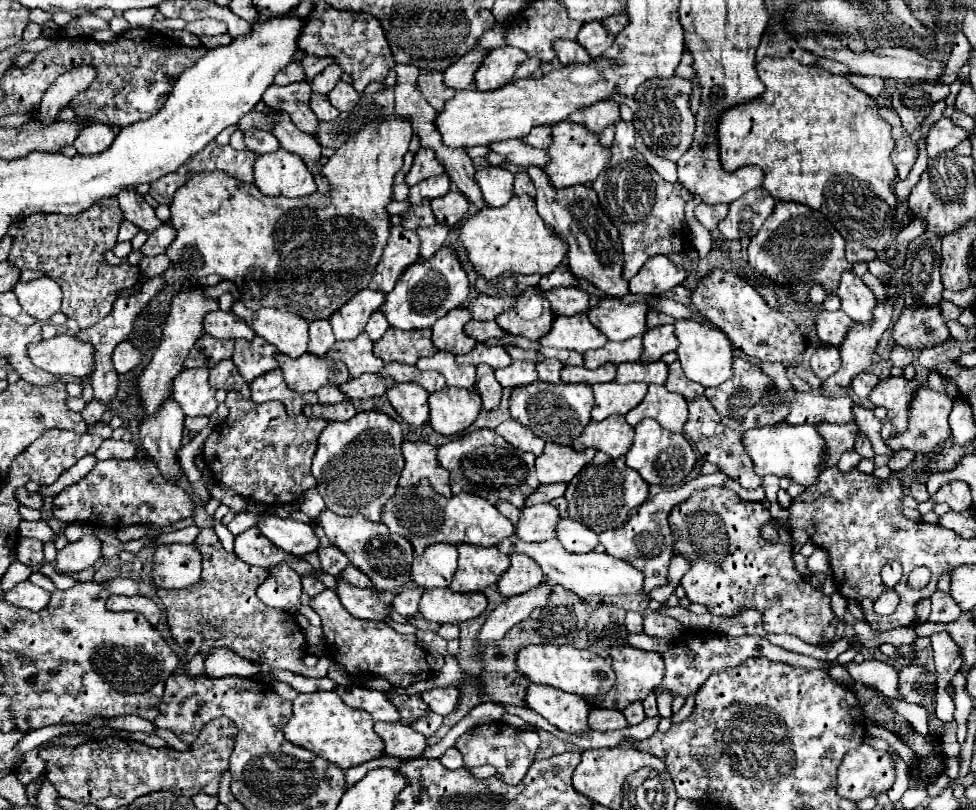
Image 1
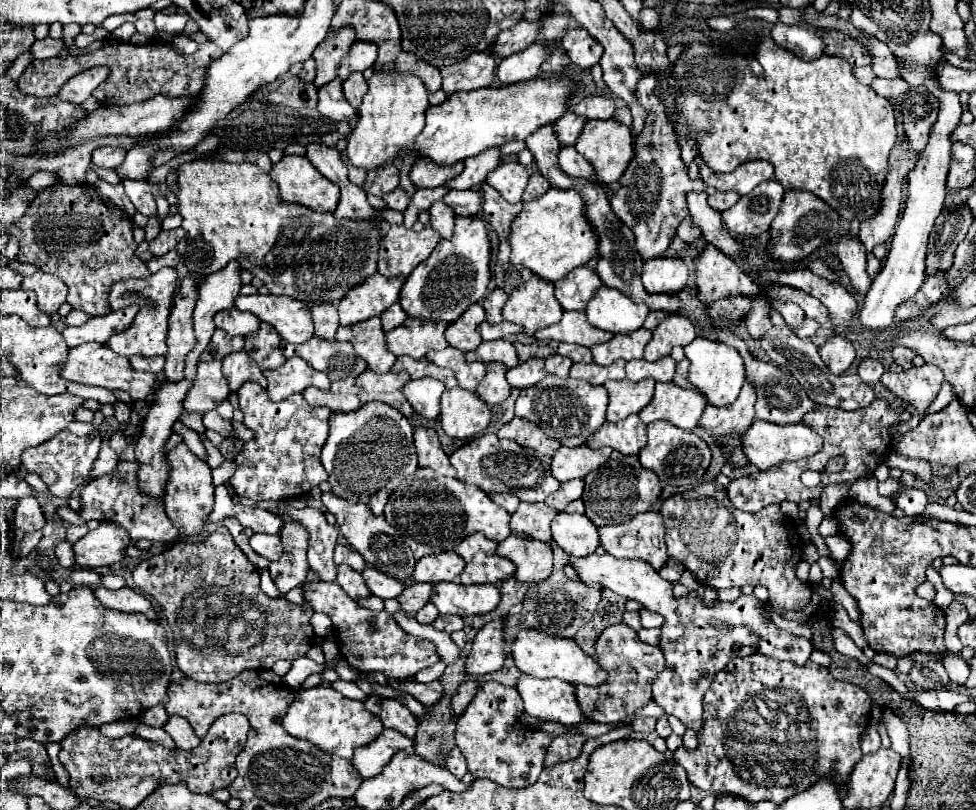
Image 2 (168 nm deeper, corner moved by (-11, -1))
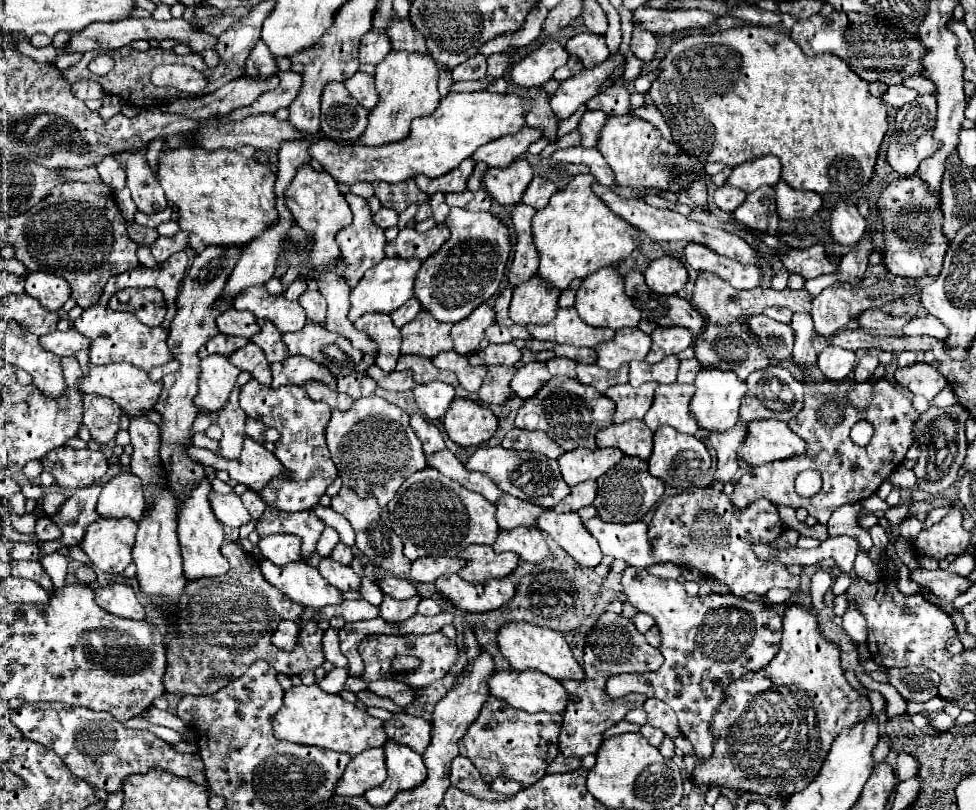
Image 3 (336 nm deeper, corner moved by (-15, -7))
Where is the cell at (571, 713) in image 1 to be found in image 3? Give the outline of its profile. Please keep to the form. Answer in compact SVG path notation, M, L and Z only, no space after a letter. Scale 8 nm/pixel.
M495 671L489 693L527 713L563 713L567 691L561 681L539 671Z

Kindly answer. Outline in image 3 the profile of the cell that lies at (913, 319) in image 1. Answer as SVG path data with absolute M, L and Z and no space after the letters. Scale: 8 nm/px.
M901 177L883 189L877 209L881 213L881 229L885 235L885 265L889 273L897 273L915 281L915 289L933 283L943 269L947 239L941 235L943 213L939 201L927 193L919 177Z

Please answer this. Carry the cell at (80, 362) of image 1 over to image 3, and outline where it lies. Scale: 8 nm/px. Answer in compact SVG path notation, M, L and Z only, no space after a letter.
M89 363L87 375L79 379L79 391L83 393L97 393L101 397L113 399L127 415L137 417L143 409L151 409L161 393L161 381L151 381L145 371L139 371L139 367L131 367L131 363L113 363L113 365L103 365L103 367L93 367Z

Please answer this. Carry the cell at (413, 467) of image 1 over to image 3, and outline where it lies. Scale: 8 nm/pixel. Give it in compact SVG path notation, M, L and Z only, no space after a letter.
M413 413L413 415L411 415L411 427L413 427L413 431L417 433L417 437L421 439L421 443L423 443L423 453L425 453L425 455L433 455L433 453L439 453L439 451L445 449L443 435L441 435L441 431L435 427L433 421L425 419L423 415Z

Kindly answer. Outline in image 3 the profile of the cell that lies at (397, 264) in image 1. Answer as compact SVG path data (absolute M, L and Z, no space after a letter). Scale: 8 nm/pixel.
M435 225L427 233L417 233L415 229L401 229L397 239L387 241L385 257L389 259L419 259L425 261L439 251L439 247L447 241L449 229L445 225Z

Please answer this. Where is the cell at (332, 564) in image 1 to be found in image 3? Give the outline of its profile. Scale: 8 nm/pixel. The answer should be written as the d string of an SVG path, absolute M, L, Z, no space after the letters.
M339 543L339 545L333 549L331 559L333 559L333 561L339 561L339 563L343 563L343 565L351 565L351 561L353 561L353 551L351 551L349 545Z

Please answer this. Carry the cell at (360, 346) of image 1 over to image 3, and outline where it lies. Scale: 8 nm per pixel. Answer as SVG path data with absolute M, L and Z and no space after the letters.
M369 313L357 319L353 325L357 331L367 333L367 337L377 343L375 365L385 373L391 373L401 355L399 353L401 335L399 335L399 329L395 329L395 325L391 323L391 317L383 313Z

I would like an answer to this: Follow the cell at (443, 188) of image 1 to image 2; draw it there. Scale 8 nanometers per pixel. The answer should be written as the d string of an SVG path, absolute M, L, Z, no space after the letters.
M485 149L483 153L475 155L475 157L467 157L465 161L465 169L459 177L451 179L447 183L449 189L471 189L479 183L485 181L485 177L497 169L497 165L501 163L501 151L499 149Z

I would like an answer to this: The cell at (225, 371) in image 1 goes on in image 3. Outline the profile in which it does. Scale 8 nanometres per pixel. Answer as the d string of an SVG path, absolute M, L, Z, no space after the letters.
M247 343L243 349L235 351L229 361L239 367L239 371L247 371L251 373L253 379L257 379L263 385L271 385L271 371L269 371L269 363L263 355L263 351L255 345L255 343Z

